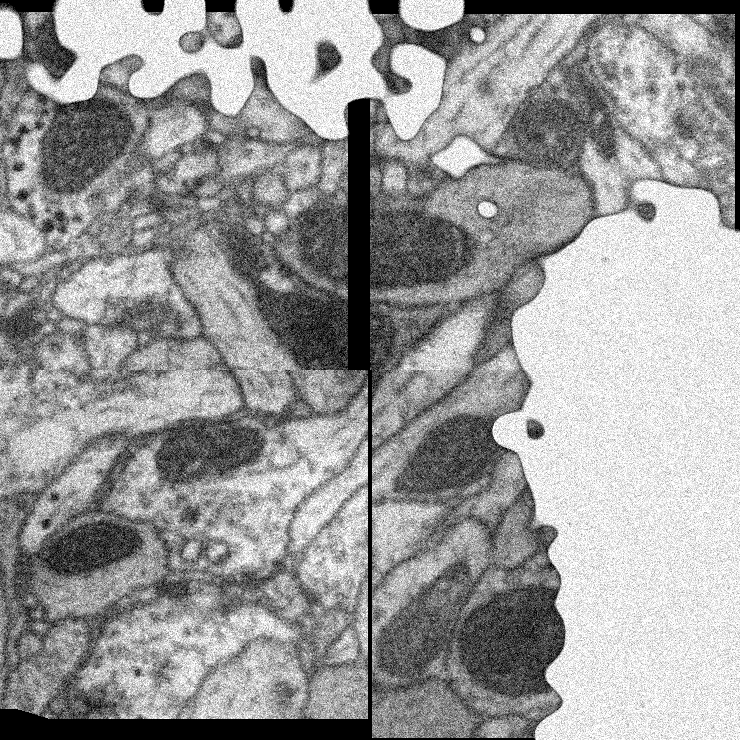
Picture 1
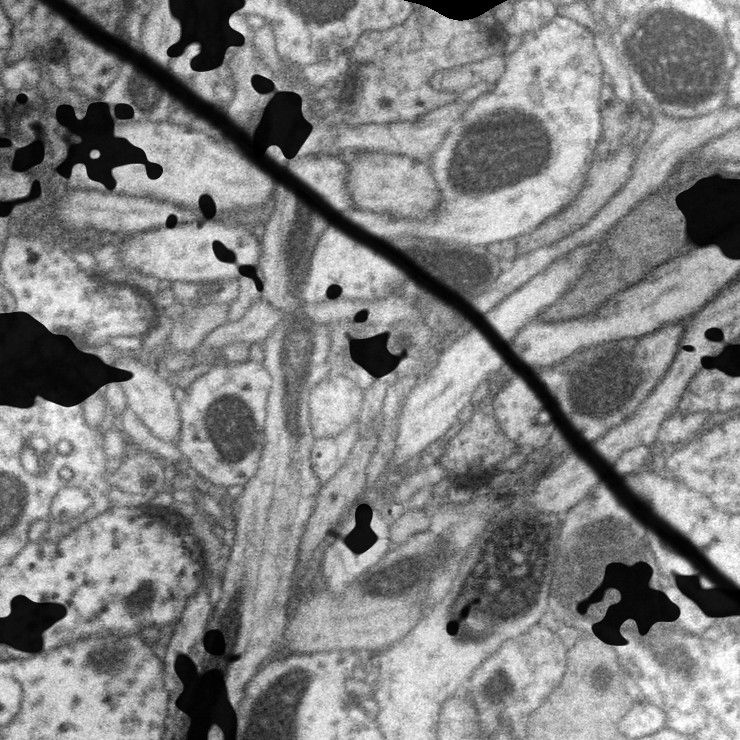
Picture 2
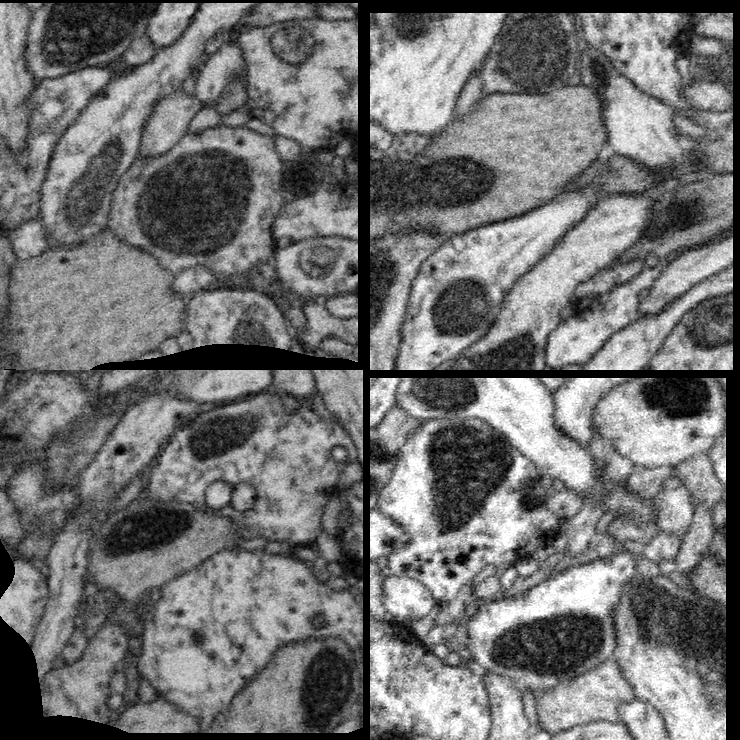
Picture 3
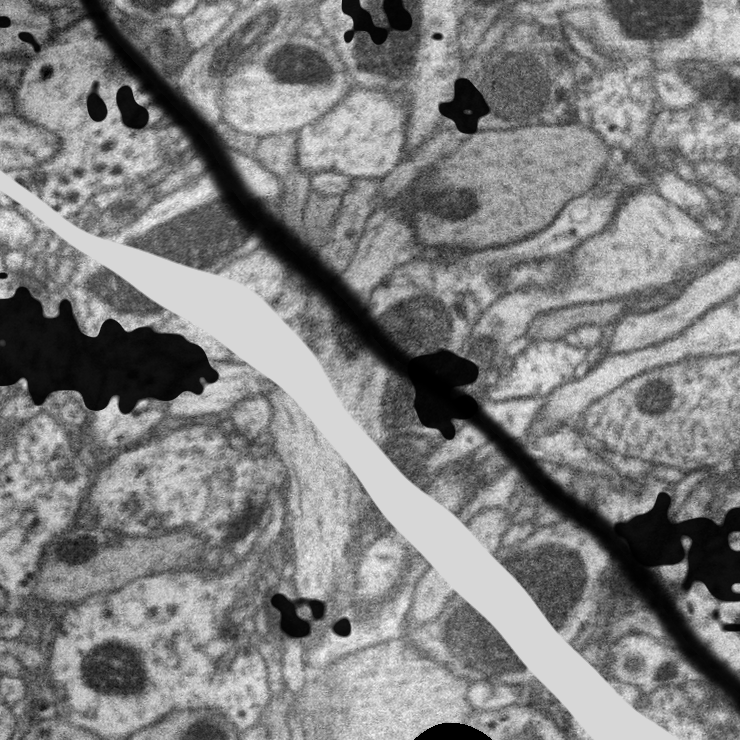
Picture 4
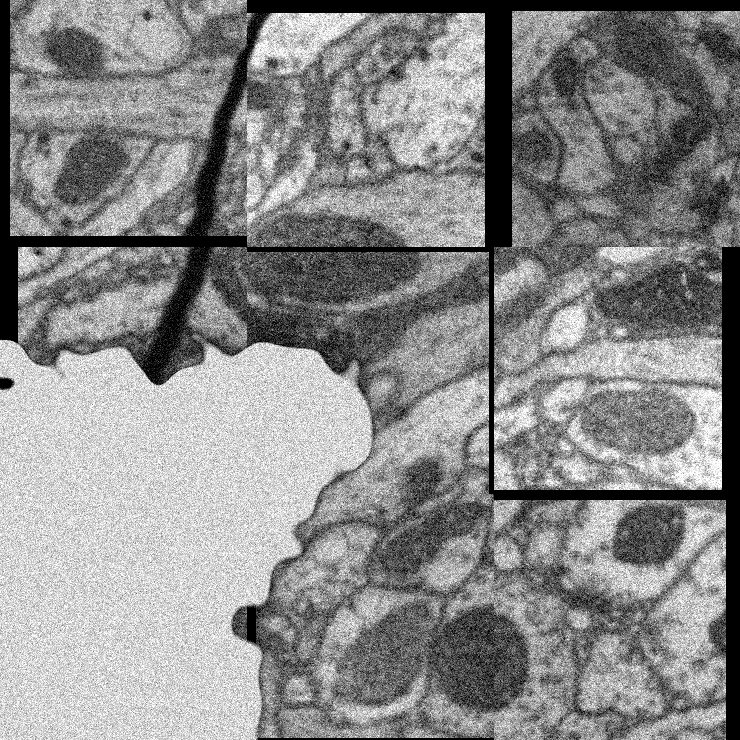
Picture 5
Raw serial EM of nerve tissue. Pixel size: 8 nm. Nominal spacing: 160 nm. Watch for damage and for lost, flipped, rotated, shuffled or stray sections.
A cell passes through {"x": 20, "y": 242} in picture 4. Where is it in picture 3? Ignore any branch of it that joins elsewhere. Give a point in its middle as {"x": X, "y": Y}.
{"x": 402, "y": 597}

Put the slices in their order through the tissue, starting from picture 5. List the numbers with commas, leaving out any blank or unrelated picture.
5, 1, 3, 4, 2

